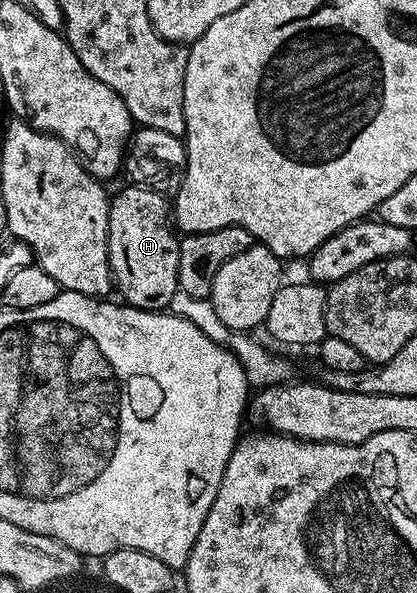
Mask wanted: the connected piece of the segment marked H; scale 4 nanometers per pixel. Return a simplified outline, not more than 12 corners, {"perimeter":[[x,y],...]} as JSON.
{"perimeter":[[159,189],[110,198],[114,288],[163,311],[179,287],[180,234]]}

